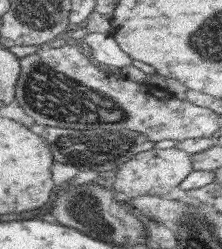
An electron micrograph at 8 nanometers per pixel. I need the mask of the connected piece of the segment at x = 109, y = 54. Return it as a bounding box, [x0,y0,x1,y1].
[79,32,131,69]

